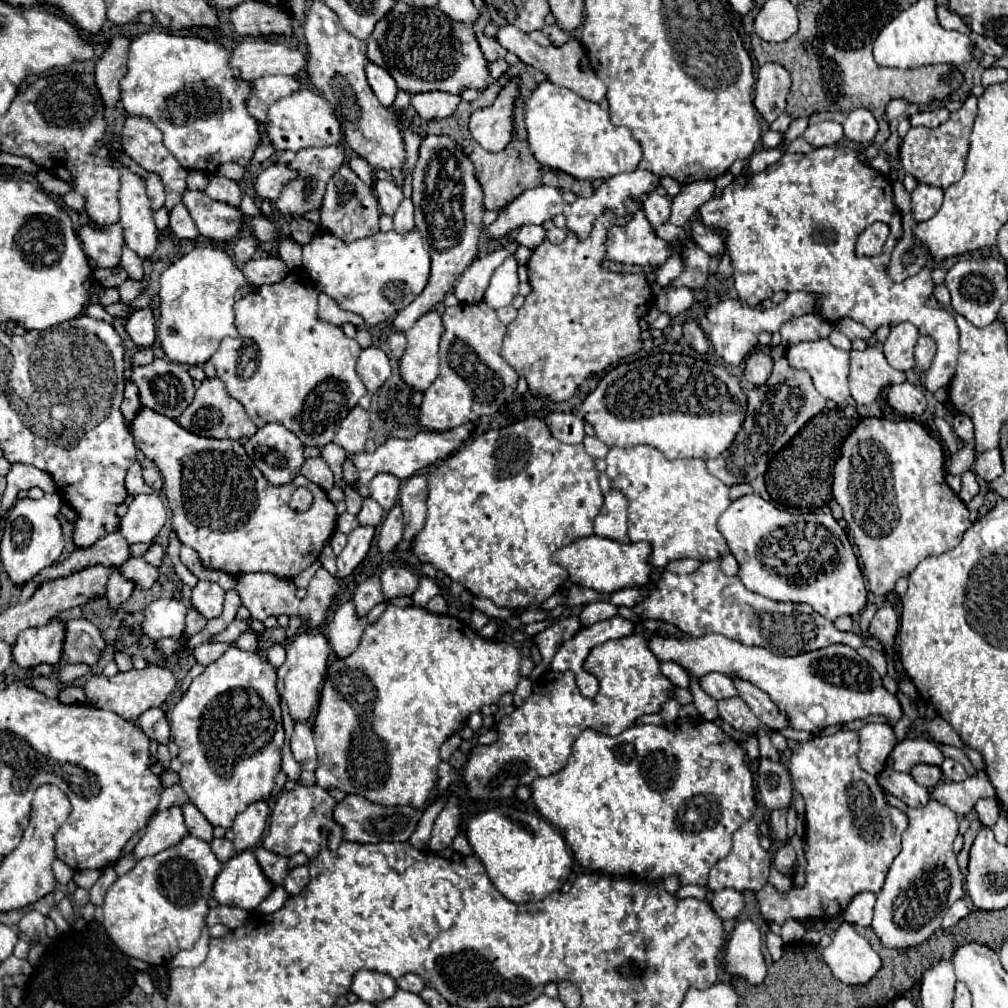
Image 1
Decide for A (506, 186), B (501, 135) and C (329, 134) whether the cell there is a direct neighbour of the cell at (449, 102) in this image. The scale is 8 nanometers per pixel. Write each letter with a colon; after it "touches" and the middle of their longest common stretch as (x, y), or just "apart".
A: touches (447, 116)
B: apart
C: apart

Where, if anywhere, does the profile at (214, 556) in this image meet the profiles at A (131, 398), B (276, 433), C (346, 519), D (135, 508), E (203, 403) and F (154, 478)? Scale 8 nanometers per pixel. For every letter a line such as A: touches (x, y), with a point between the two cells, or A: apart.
A: touches (135, 417)
B: touches (264, 475)
C: touches (335, 522)
D: touches (166, 506)
E: touches (203, 435)
F: touches (161, 476)

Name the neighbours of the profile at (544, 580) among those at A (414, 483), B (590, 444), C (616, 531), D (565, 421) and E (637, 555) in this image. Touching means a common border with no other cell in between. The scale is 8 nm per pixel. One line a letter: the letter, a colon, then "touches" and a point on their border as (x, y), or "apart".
A: touches (426, 507)
B: touches (586, 451)
C: touches (597, 515)
D: touches (556, 437)
E: touches (562, 547)

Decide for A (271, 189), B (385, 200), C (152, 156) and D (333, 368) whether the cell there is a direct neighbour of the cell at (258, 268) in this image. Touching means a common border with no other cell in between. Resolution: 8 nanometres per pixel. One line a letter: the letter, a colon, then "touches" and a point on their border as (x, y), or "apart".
A: apart
B: apart
C: apart
D: touches (273, 283)

